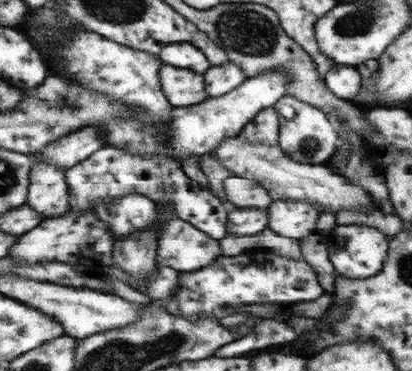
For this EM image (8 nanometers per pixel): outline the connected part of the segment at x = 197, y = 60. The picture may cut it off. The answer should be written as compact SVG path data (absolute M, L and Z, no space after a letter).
M172 43L166 45L161 50L161 54L160 57L166 64L190 68L190 70L200 72L200 74L204 74L211 67L208 58L193 44Z

